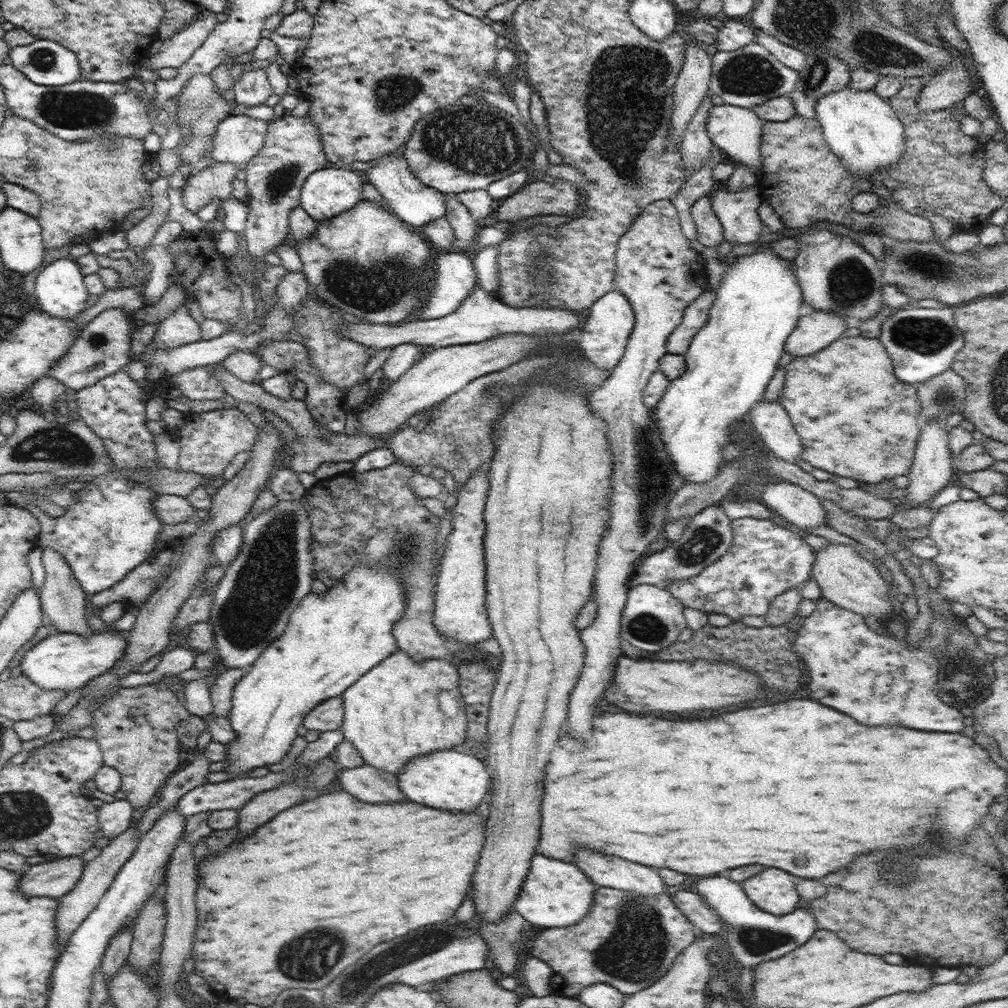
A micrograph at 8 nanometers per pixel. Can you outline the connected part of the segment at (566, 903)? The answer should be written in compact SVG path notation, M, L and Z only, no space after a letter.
M536 854L532 872L526 876L514 910L524 916L530 924L544 926L546 929L572 926L580 922L594 906L594 892L596 888L592 880L578 866Z

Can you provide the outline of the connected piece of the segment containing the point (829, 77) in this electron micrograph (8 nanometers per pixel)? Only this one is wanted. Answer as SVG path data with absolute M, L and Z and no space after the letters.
M830 52L808 55L799 71L800 79L790 94L795 114L804 119L817 119L815 113L822 96L843 89L850 82L850 66Z

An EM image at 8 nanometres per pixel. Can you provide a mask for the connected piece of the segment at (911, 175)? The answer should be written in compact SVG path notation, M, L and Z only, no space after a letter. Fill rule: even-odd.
M918 77L901 80L901 89L898 94L889 99L893 112L902 122L905 146L902 157L896 164L888 169L890 178L902 183L897 190L892 191L893 200L910 214L922 215L923 211L931 211L947 218L955 228L955 231L979 232L986 226L994 211L1007 205L1004 197L995 193L994 190L984 181L983 171L986 167L984 157L984 144L980 143L972 134L962 133L959 130L959 122L951 120L951 115L956 112L954 108L935 110L935 112L921 112L917 108L917 100L920 97L923 82Z

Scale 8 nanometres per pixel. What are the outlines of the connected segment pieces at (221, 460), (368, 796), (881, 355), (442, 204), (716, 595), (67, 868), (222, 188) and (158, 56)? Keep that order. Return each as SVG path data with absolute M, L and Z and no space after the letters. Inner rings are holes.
M226 407L218 409L216 420L206 420L210 424L185 424L182 432L178 432L179 464L183 471L198 473L206 480L216 480L223 476L225 468L240 452L252 450L257 441L256 425L238 408Z
M366 762L356 768L340 768L338 780L346 792L364 802L396 802L404 798L396 776Z
M861 335L855 337L840 336L834 339L830 345L825 346L814 354L794 357L784 367L783 372L786 374L785 386L778 401L788 412L795 431L800 435L800 440L802 441L802 460L807 462L808 469L821 468L838 476L852 478L860 482L860 484L869 483L873 485L882 482L888 484L893 477L910 473L917 442L922 431L920 422L920 411L922 411L922 408L920 408L920 404L918 404L916 399L917 387L913 384L906 384L896 378L892 359L888 356L886 348L882 346L882 342L878 338L865 338Z
M394 153L385 155L384 157L374 158L369 163L374 164L374 168L368 169L363 173L364 178L370 182L380 192L384 201L392 207L393 212L408 225L414 226L420 229L424 224L432 222L432 220L438 220L446 214L446 194L440 191L436 191L433 187L422 185L416 176L408 169L408 160L403 156L395 157Z
M739 518L731 520L732 546L712 564L694 577L666 581L664 589L685 608L695 608L706 615L723 614L733 623L742 623L748 616L768 615L775 597L785 590L800 588L812 576L816 552L804 539L804 534L792 527L782 527L769 519Z
M82 855L61 857L58 860L34 864L24 871L20 879L20 892L24 896L48 896L59 899L72 891L84 871Z
M213 161L209 168L199 174L190 175L183 187L182 200L190 212L197 213L214 198L226 199L233 196L232 181L236 179L238 169L245 165Z
M203 8L200 16L196 16L183 30L164 40L160 50L155 55L146 56L142 63L152 71L164 67L178 69L206 42L218 23L216 14Z

